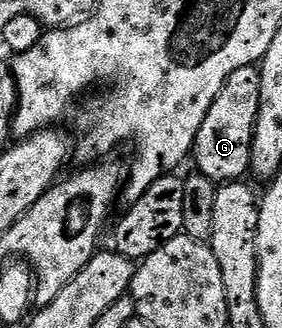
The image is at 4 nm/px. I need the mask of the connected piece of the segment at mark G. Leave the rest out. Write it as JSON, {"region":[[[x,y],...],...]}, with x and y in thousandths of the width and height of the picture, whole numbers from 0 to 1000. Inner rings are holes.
{"region":[[[883,195],[809,235],[780,287],[766,287],[766,299],[695,409],[681,466],[684,509],[762,555],[855,552],[869,540],[858,534],[887,524],[894,421],[918,335],[922,226],[904,198]]]}

